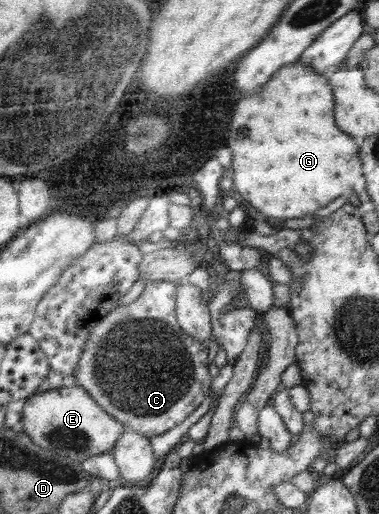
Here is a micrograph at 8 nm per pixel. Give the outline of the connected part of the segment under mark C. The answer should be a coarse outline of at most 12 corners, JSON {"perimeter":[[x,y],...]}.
{"perimeter":[[153,281],[95,324],[77,372],[151,439],[211,395],[209,341]]}

